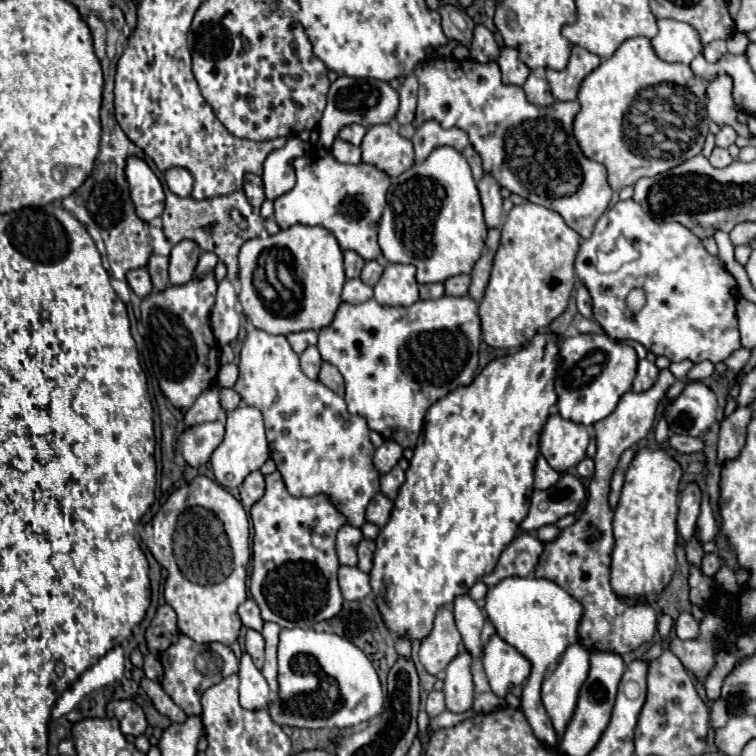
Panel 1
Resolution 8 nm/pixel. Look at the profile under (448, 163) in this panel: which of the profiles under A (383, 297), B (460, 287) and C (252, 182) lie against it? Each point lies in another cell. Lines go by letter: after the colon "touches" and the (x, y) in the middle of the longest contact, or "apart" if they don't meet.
A: touches (408, 263)
B: touches (456, 275)
C: apart

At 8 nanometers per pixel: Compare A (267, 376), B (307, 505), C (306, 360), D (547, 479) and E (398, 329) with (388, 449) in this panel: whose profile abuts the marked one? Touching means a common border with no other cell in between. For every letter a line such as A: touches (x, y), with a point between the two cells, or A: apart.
A: touches (373, 462)
B: apart
C: apart
D: apart
E: touches (394, 441)

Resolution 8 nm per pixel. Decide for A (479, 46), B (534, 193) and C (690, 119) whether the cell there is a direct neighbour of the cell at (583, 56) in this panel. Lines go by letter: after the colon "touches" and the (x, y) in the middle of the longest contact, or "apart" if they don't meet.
A: apart
B: touches (566, 100)
C: touches (584, 79)

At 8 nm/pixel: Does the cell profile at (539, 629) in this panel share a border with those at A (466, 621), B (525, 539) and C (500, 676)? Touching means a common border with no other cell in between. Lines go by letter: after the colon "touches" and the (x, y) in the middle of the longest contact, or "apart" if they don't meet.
A: touches (484, 614)
B: touches (510, 576)
C: touches (517, 651)

